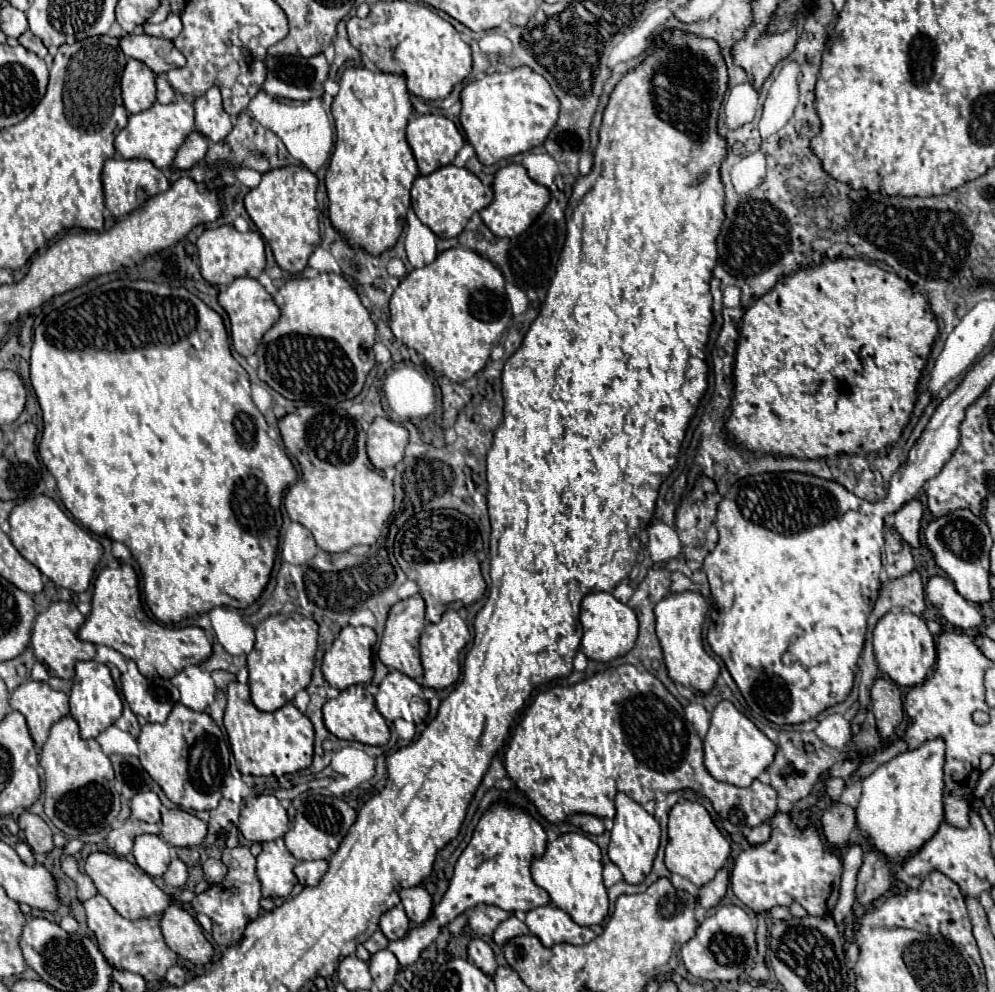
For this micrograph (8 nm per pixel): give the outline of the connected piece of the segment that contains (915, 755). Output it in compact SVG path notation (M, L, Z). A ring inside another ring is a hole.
M941 737L925 741L921 747L899 753L891 761L883 763L871 775L867 775L861 783L861 801L855 809L857 825L869 833L873 847L883 851L889 861L903 861L919 843L925 843L935 835L935 827L939 827L939 819L943 819L943 765L945 765L945 743Z

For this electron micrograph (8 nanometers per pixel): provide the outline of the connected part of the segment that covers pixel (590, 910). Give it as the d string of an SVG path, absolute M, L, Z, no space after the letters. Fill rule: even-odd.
M581 833L559 835L555 841L547 843L543 857L533 859L531 863L533 881L549 893L553 905L567 911L567 915L571 915L571 919L581 927L601 925L603 919L607 917L609 899L607 899L607 889L603 885L601 871L603 865L601 865L599 847Z

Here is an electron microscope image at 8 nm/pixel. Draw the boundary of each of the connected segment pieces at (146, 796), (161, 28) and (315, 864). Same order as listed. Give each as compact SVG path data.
M153 791L139 793L131 799L131 813L133 817L147 821L147 823L161 823L161 801Z
M169 11L167 19L165 19L163 23L159 23L159 25L145 23L145 25L143 25L143 29L145 29L145 33L147 33L147 35L153 35L153 37L163 37L163 39L169 39L169 41L173 41L173 39L175 39L175 37L181 33L183 25L181 25L181 19L179 19L179 15Z
M319 859L319 861L301 861L295 867L295 875L297 875L301 885L315 887L321 881L321 877L327 873L327 869L329 869L329 863L325 859Z

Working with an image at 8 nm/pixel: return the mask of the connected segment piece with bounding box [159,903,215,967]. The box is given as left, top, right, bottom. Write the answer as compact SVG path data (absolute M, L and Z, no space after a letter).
M171 903L161 919L161 931L165 943L183 959L193 963L195 967L205 967L213 961L215 949L207 941L203 927L191 917L183 907Z

